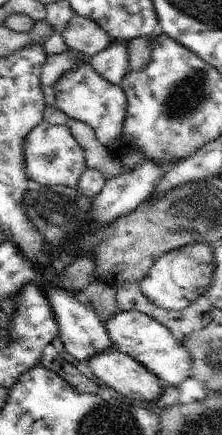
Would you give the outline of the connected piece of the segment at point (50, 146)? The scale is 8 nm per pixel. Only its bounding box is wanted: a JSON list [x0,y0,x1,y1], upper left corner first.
[23,121,87,189]

